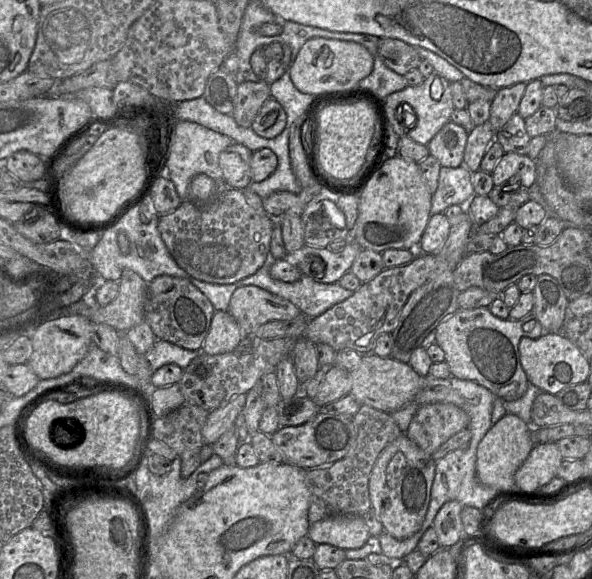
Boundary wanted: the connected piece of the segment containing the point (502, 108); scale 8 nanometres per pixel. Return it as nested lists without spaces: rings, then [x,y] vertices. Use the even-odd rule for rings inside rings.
[[[517,83],[497,90],[491,102],[488,123],[497,132],[517,113],[527,83]]]

